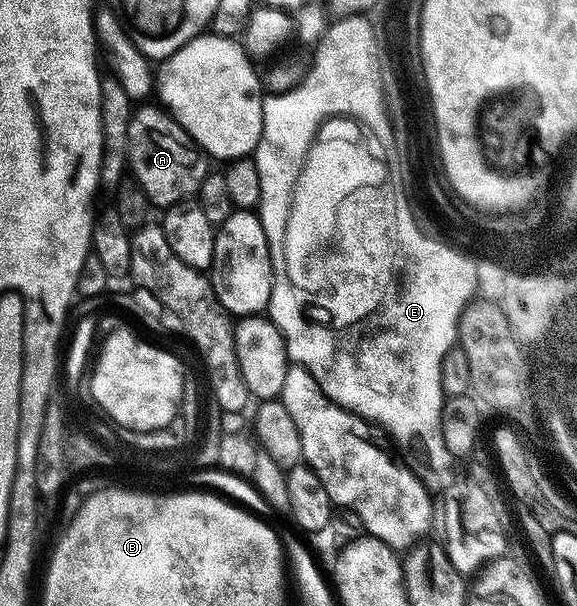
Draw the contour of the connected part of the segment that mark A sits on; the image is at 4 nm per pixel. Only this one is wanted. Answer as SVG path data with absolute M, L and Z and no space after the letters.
M139 106L132 111L131 121L129 122L129 134L127 135L127 162L129 172L133 177L134 183L147 195L148 201L152 205L155 204L159 210L166 210L172 204L180 204L182 200L190 200L198 193L202 182L209 173L208 157L204 155L198 144L192 140L181 127L181 125L171 117L171 113L162 107L143 108L147 106Z

